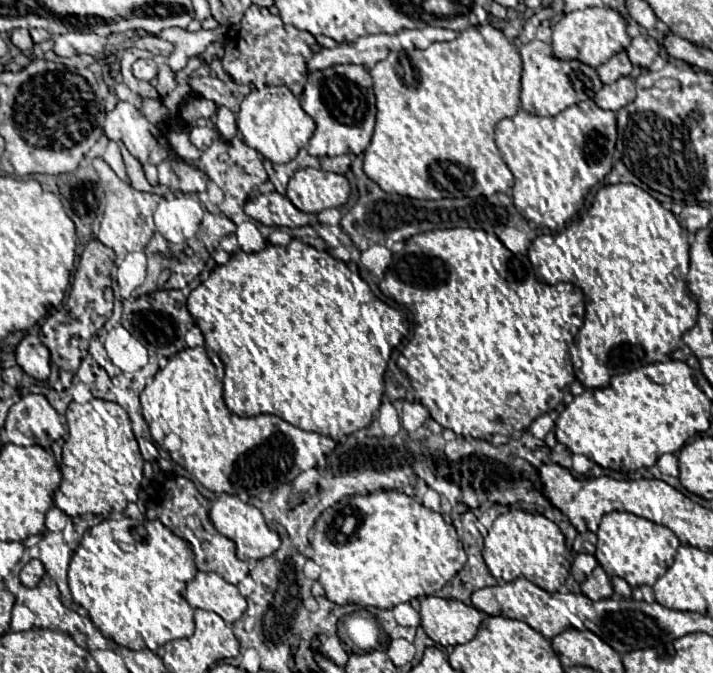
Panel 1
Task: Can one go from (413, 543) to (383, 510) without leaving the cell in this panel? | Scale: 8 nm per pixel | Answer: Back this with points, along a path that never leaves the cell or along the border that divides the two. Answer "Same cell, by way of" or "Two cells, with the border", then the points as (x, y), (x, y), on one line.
Same cell, by way of (409, 528), (397, 510)

